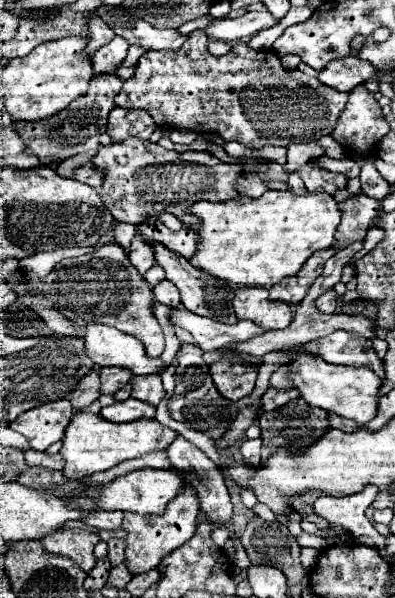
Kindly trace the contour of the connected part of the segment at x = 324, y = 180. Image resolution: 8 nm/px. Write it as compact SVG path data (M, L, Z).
M311 162L303 164L295 174L299 174L299 178L305 182L305 188L311 190L311 192L335 194L337 190L345 190L345 186L347 186L345 174L319 168L319 166L311 164Z

